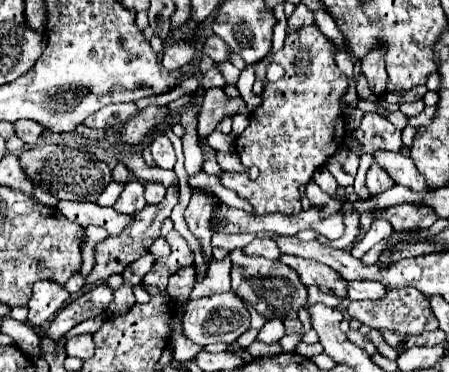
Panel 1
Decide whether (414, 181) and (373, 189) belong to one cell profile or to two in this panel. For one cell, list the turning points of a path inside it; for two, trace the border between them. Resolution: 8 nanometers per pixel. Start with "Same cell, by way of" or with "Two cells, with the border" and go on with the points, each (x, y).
Two cells, with the border (375, 162), (384, 171), (386, 171), (386, 173), (388, 173), (388, 175), (392, 178), (392, 181), (394, 181), (395, 184)

